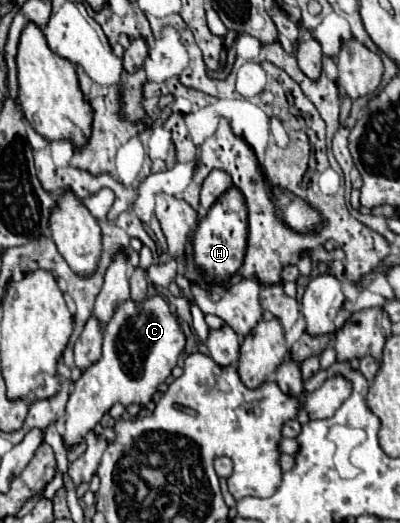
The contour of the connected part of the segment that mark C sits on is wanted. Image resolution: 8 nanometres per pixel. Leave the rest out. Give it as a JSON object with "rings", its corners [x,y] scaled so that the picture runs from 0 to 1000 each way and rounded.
{"rings":[[[405,564],[365,568],[355,579],[320,572],[295,583],[260,629],[250,686],[205,713],[185,736],[185,751],[170,763],[165,809],[155,824],[165,859],[175,859],[185,847],[200,847],[205,836],[235,820],[235,813],[275,786],[280,774],[375,771],[380,755],[440,702],[445,679],[460,671],[460,663],[465,641]]]}

